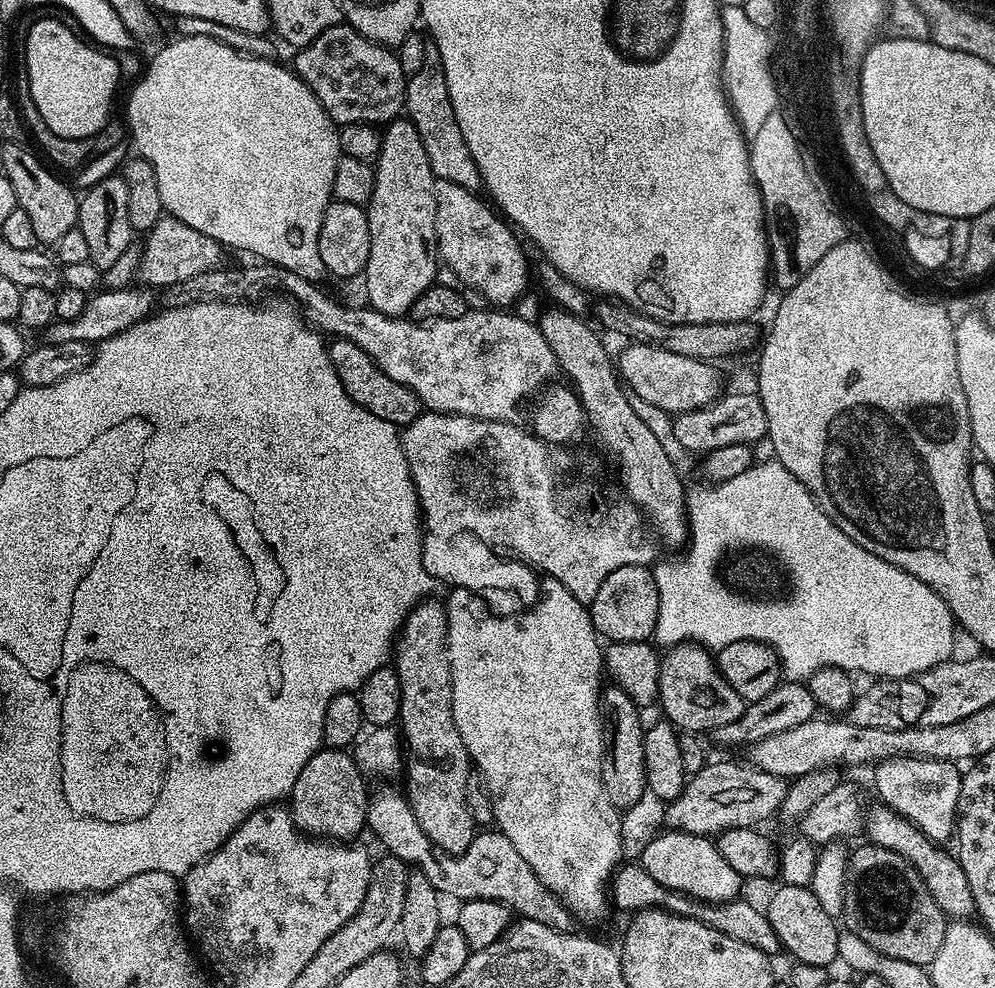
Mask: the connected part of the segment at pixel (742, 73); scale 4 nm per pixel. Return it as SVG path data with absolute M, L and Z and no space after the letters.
M739 3L724 4L721 7L720 21L723 24L723 66L721 68L721 81L724 86L725 96L728 98L728 103L732 107L733 115L737 119L737 123L741 127L741 131L747 137L750 137L758 132L759 127L766 122L770 113L768 109L772 107L775 100L775 92L772 88L771 80L768 80L767 71L767 58L768 58L768 40L764 38L764 34L760 30L756 30L750 22L744 20L742 14L743 5Z

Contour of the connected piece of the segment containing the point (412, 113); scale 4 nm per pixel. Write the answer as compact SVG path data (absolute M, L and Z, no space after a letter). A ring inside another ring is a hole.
M431 40L426 42L426 60L421 70L407 79L404 103L408 119L413 122L420 134L434 177L443 183L460 185L464 189L477 191L482 186L481 175L478 174L477 163L474 162L469 146L454 118L454 108L450 105L446 85L445 67L442 66L436 44Z

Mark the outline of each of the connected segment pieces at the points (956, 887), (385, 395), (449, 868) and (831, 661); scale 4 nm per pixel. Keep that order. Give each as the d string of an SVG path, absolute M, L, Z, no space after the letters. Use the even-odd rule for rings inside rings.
M879 802L873 803L873 808L869 807L866 812L866 836L871 843L876 844L879 848L889 848L894 850L894 854L898 854L902 858L906 858L914 866L914 870L918 870L918 874L926 882L926 890L930 890L930 894L934 898L934 902L938 902L938 906L953 921L971 921L973 919L976 903L974 902L974 894L970 890L970 882L966 882L966 874L962 870L959 859L955 855L952 856L948 852L943 852L935 841L928 840L921 832L912 825L909 820L902 818L893 808L887 808L886 805Z
M336 338L328 344L328 353L330 362L334 366L334 374L338 374L338 382L342 382L342 390L346 390L346 394L350 394L350 398L354 398L358 406L370 410L370 414L397 426L406 426L418 419L422 411L418 394L402 386L402 382L394 382L394 378L390 378L390 374L383 372L372 361L370 354L362 350L362 346L349 340Z
M384 782L380 789L371 793L368 801L368 823L367 831L376 835L378 843L384 847L383 851L390 856L396 856L413 869L419 869L422 874L430 880L430 885L439 893L441 897L453 896L456 902L465 900L493 900L499 904L504 904L517 917L534 922L542 922L542 926L550 926L559 932L571 932L574 928L574 917L572 912L564 903L551 892L546 886L542 886L542 878L530 870L529 864L522 859L522 854L514 850L510 838L502 834L499 830L477 831L475 838L470 842L470 846L462 854L452 856L449 852L443 852L418 826L418 818L414 818L414 810L408 804L407 795L396 788L391 788L391 783Z
M769 458L765 464L753 463L742 474L734 474L734 478L726 478L713 483L712 488L696 488L687 493L686 511L690 535L686 547L677 560L664 560L655 565L656 585L658 586L658 622L654 633L657 645L675 646L685 642L699 644L709 650L719 650L730 646L730 642L753 640L765 644L776 652L776 659L780 662L780 671L789 681L804 682L813 676L819 668L840 668L843 672L869 672L872 678L887 678L902 680L906 676L915 676L918 672L925 672L934 666L944 663L953 655L952 643L956 640L957 625L952 618L952 611L942 602L942 598L926 582L914 578L914 574L906 574L898 566L862 550L858 542L846 538L838 526L834 526L832 519L816 504L816 499L782 466L780 461Z

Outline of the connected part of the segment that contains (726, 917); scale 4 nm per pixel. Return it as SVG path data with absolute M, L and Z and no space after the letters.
M625 863L617 867L610 881L610 900L627 914L643 912L645 908L662 908L665 912L672 912L675 916L688 916L691 920L702 922L722 934L726 938L734 938L738 942L746 942L746 946L754 946L754 950L762 950L769 958L775 957L775 952L781 951L778 938L770 926L767 915L760 912L745 898L729 900L727 904L706 904L703 900L694 900L684 892L674 892L670 888L663 888L639 863Z

